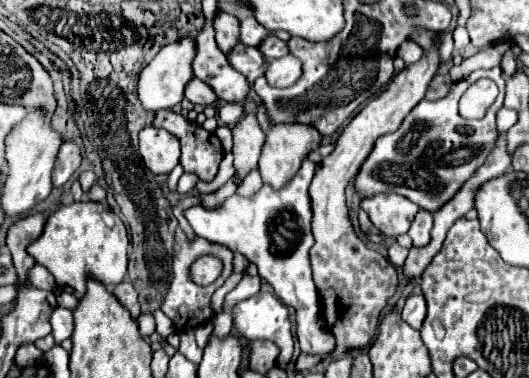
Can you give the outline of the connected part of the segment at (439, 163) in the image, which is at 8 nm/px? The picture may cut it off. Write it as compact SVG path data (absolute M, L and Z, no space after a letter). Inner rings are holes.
M502 68L490 70L476 70L468 78L454 82L450 92L440 100L422 100L402 122L402 126L386 136L380 136L370 152L370 156L362 162L356 178L354 188L360 198L372 198L374 194L394 192L400 194L420 208L434 212L438 210L456 190L472 176L472 172L484 164L492 142L496 140L498 132L494 126L496 110L502 106L504 100L504 76ZM478 78L490 78L496 82L500 94L496 98L496 106L490 106L490 116L484 120L464 120L458 114L458 100L466 92L470 84Z

